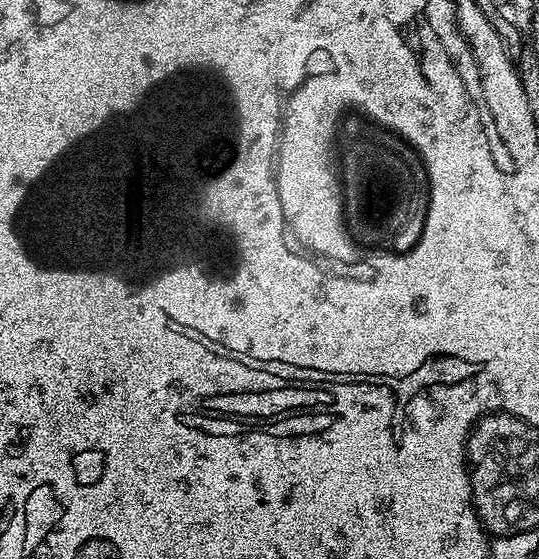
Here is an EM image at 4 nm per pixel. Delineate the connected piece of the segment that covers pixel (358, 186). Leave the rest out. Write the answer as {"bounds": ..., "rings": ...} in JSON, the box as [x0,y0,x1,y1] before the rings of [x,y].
{"bounds":[329,104,433,260],"rings":[[[345,104],[341,112],[337,112],[337,120],[333,120],[333,136],[329,136],[329,164],[333,164],[333,188],[337,188],[337,220],[341,220],[341,232],[345,232],[345,240],[357,248],[357,252],[365,252],[365,256],[393,256],[393,260],[401,260],[401,256],[413,256],[417,248],[421,248],[421,240],[425,240],[425,228],[429,228],[429,216],[433,213],[433,172],[429,172],[429,160],[425,160],[425,152],[401,132],[401,128],[393,128],[393,124],[385,124],[385,120],[377,120],[373,112],[365,112],[358,104]]]}

